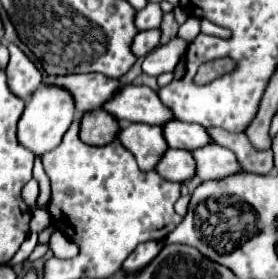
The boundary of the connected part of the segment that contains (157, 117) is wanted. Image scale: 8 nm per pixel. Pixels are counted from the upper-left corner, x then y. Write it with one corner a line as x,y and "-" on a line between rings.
122,85
104,105
102,109
118,121
126,123
148,123
162,125
172,119
172,113
164,103
160,103
158,95
146,85

